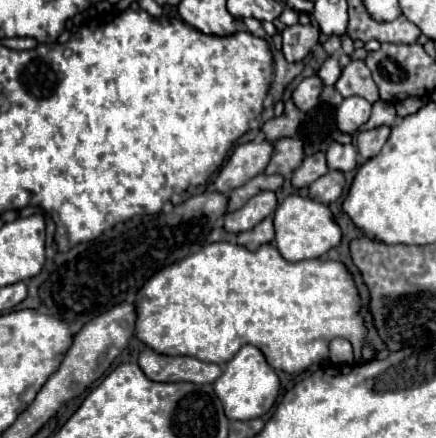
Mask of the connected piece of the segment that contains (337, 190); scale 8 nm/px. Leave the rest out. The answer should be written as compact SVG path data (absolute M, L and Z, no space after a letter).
M329 171L327 175L319 177L311 187L309 187L309 197L319 203L333 203L341 197L345 185L345 177L341 171Z

